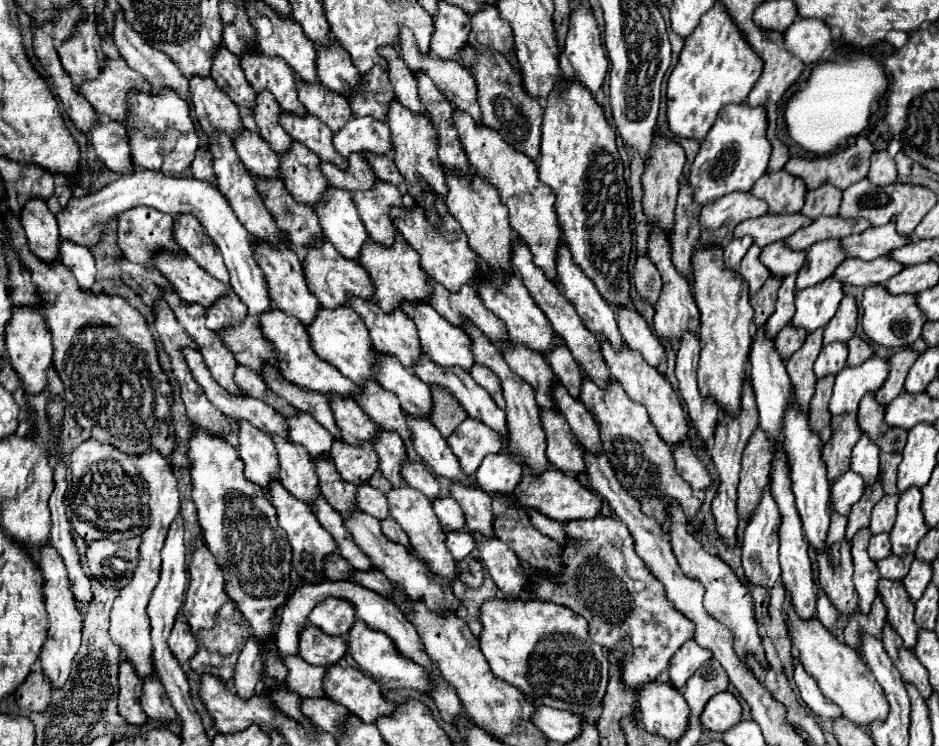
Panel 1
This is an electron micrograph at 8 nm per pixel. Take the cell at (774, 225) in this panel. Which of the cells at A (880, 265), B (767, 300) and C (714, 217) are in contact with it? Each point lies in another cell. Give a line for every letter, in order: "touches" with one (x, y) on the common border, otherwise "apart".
A: apart
B: apart
C: touches (748, 219)

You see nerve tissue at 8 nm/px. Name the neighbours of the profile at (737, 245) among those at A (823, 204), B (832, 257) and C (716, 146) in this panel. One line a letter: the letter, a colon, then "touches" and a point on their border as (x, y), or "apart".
A: apart
B: apart
C: apart

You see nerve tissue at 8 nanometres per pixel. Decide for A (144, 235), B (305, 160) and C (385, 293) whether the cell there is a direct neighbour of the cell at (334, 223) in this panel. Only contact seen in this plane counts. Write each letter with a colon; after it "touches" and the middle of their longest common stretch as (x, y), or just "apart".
A: apart
B: touches (321, 195)
C: touches (360, 249)

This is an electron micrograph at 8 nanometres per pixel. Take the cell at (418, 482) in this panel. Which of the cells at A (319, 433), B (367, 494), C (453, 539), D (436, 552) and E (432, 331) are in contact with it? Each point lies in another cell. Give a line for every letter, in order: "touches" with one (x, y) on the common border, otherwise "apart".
A: apart
B: apart
C: apart
D: touches (417, 490)
E: apart

